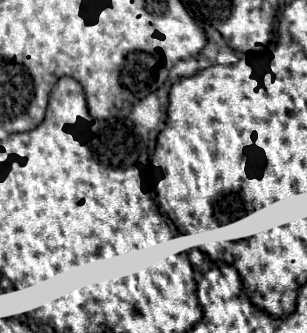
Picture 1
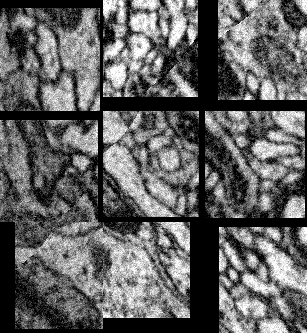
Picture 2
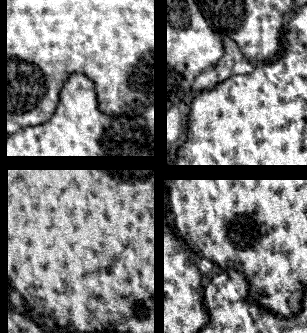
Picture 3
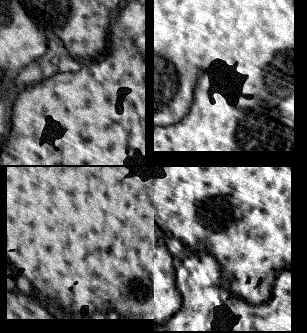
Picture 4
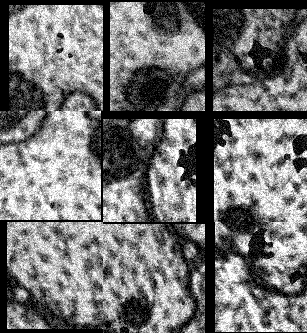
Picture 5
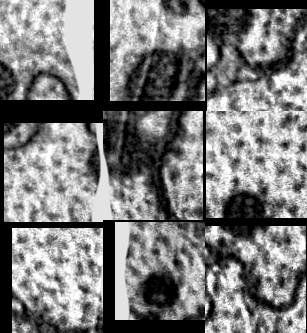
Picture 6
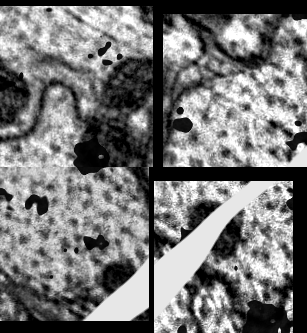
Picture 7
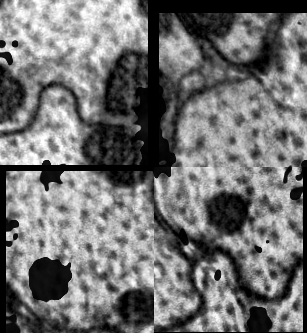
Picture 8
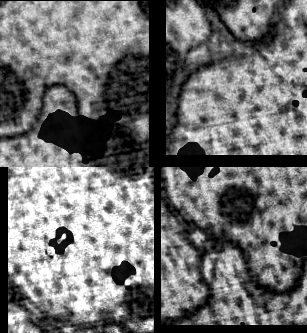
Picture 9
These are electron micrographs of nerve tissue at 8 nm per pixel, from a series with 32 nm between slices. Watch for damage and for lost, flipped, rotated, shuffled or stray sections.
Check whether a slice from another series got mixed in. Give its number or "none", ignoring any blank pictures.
2

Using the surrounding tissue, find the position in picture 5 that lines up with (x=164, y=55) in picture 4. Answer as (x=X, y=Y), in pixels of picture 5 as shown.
(x=34, y=80)

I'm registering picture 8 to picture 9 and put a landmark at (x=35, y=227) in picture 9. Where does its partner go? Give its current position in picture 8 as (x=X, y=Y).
(x=30, y=230)

